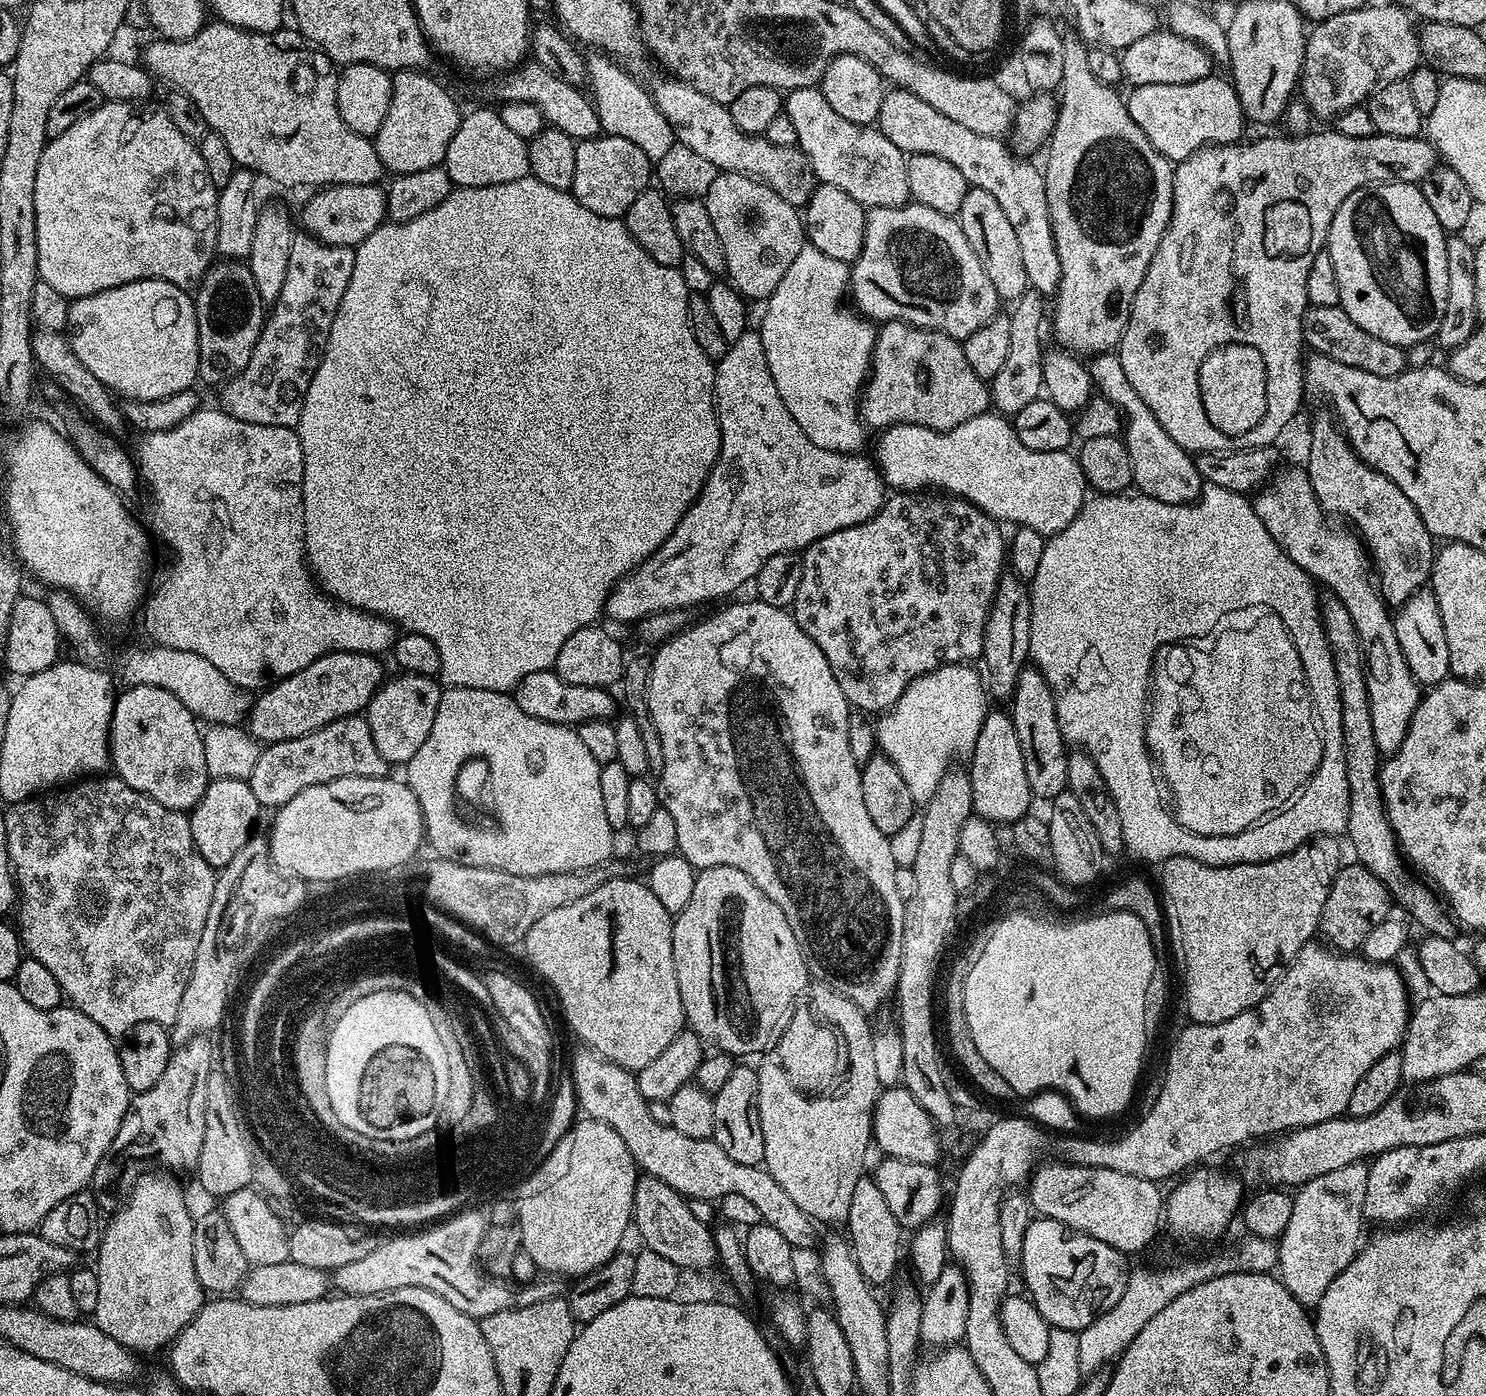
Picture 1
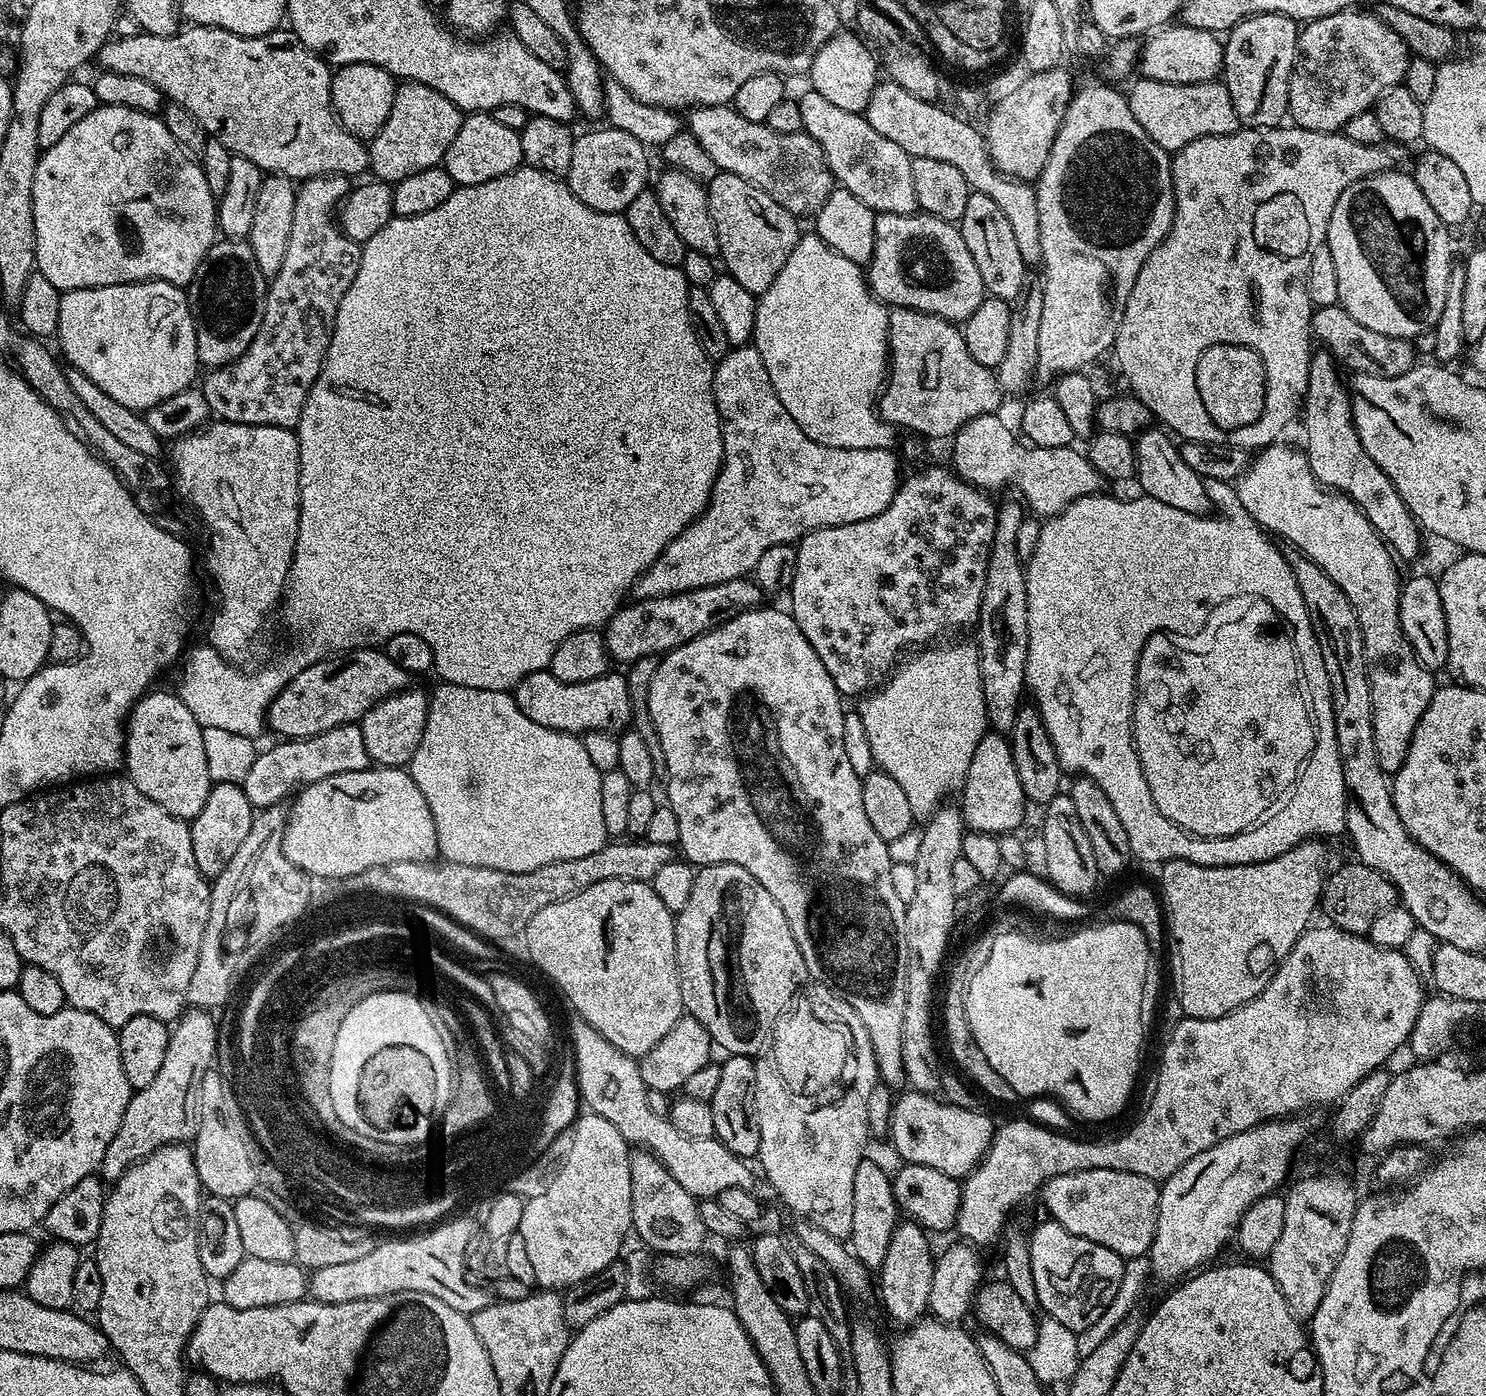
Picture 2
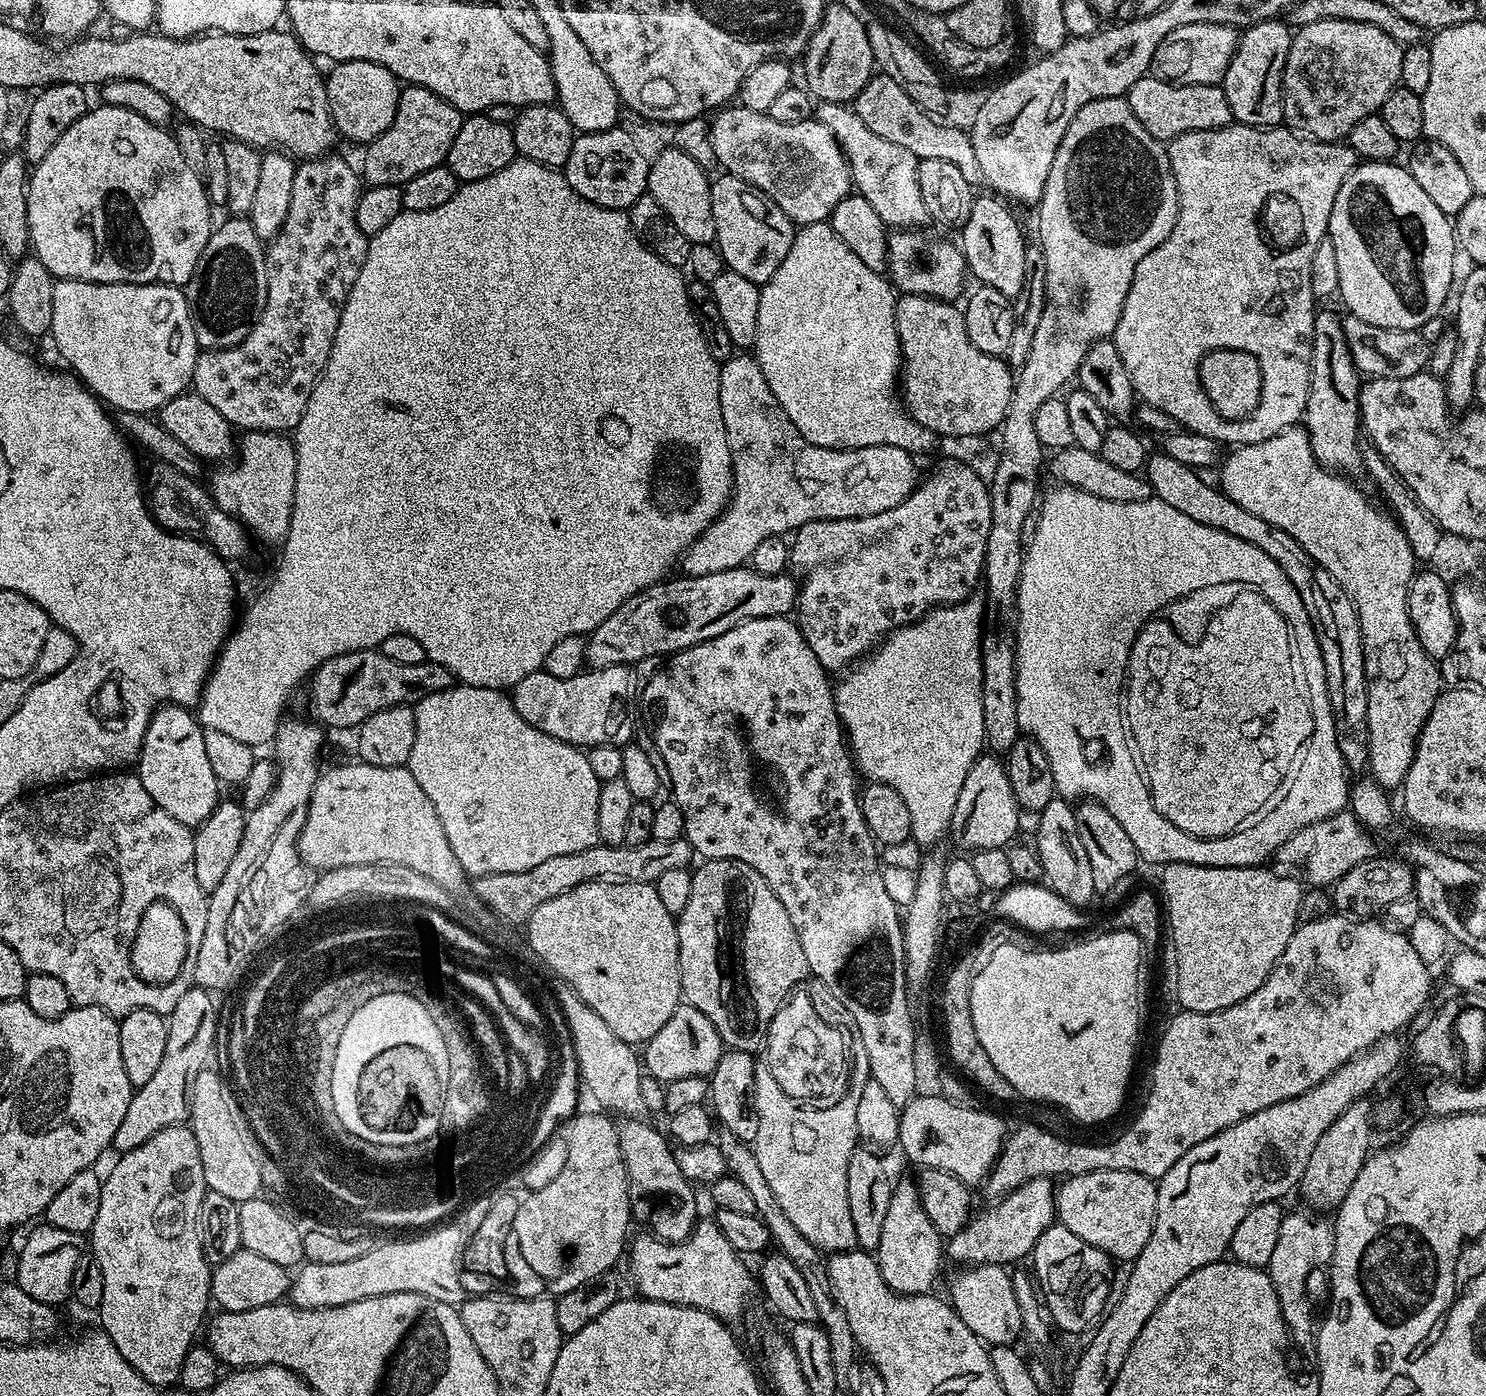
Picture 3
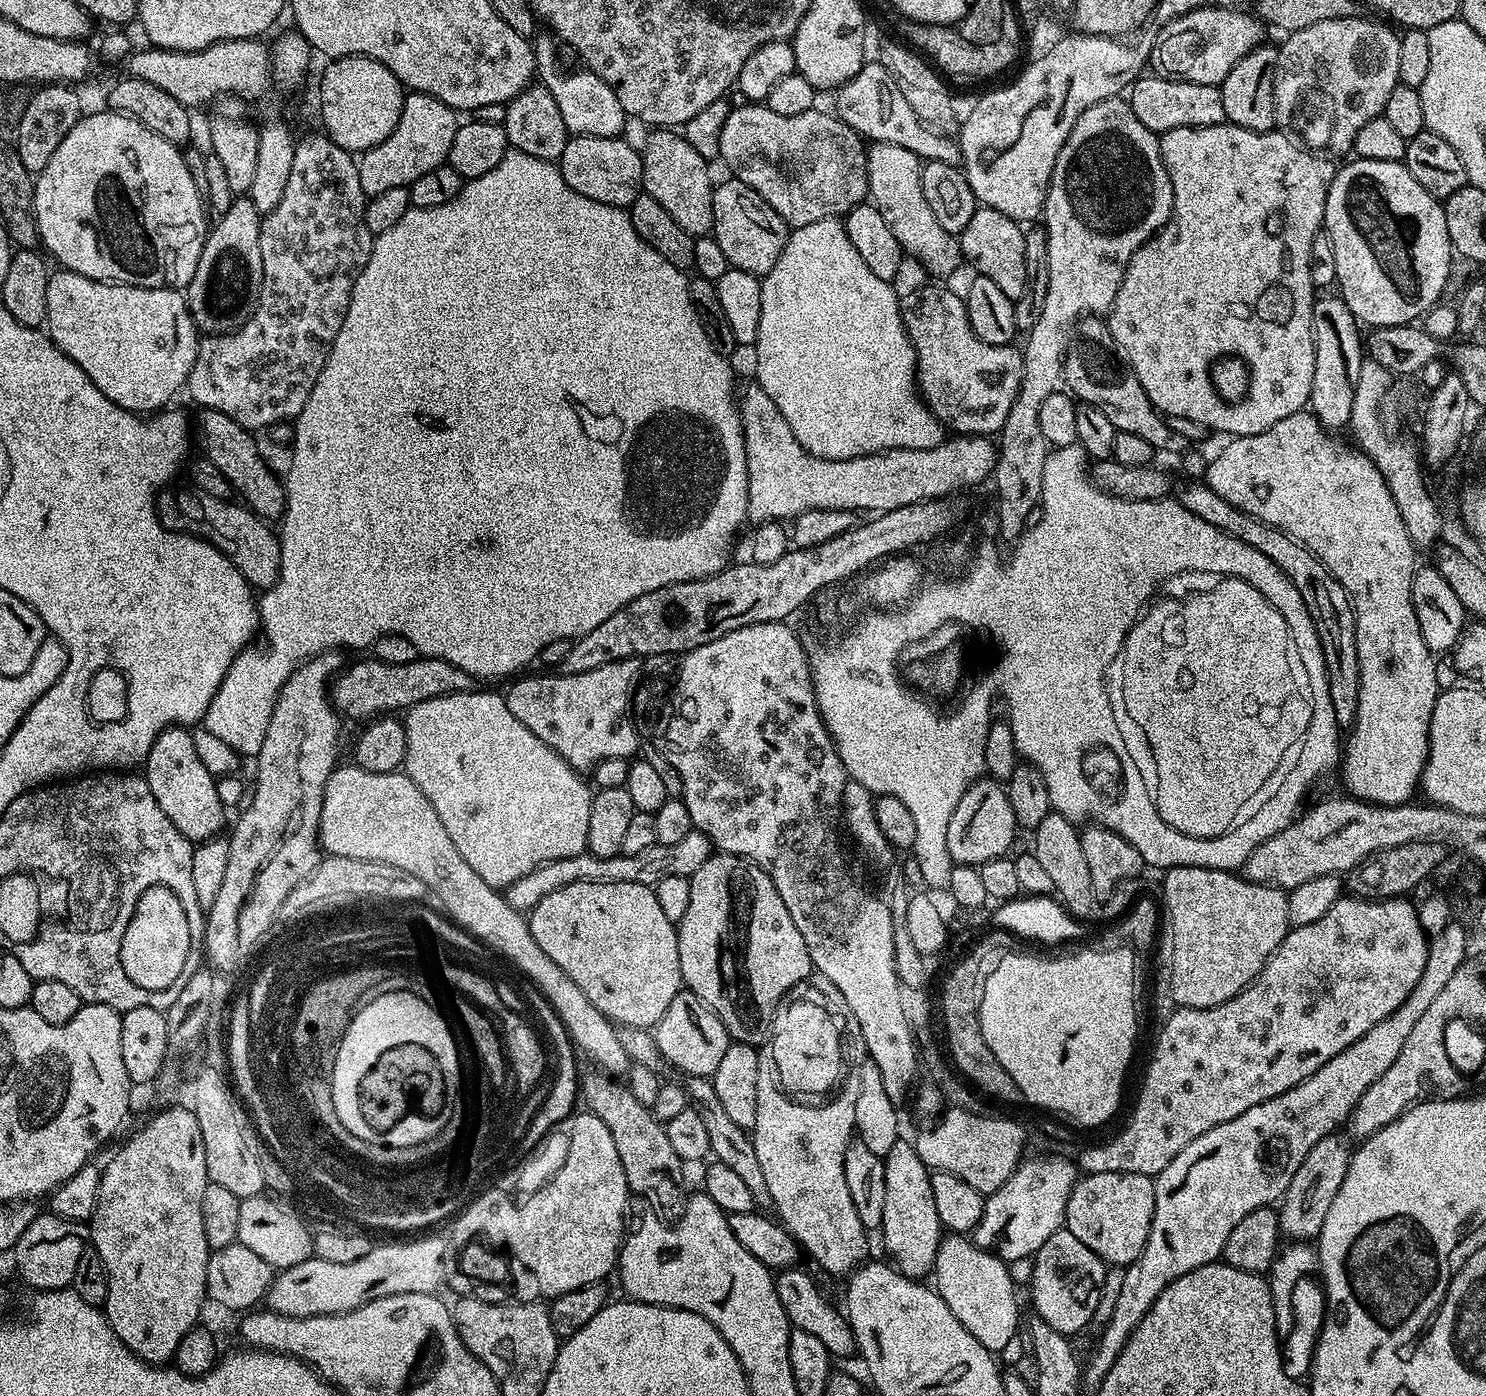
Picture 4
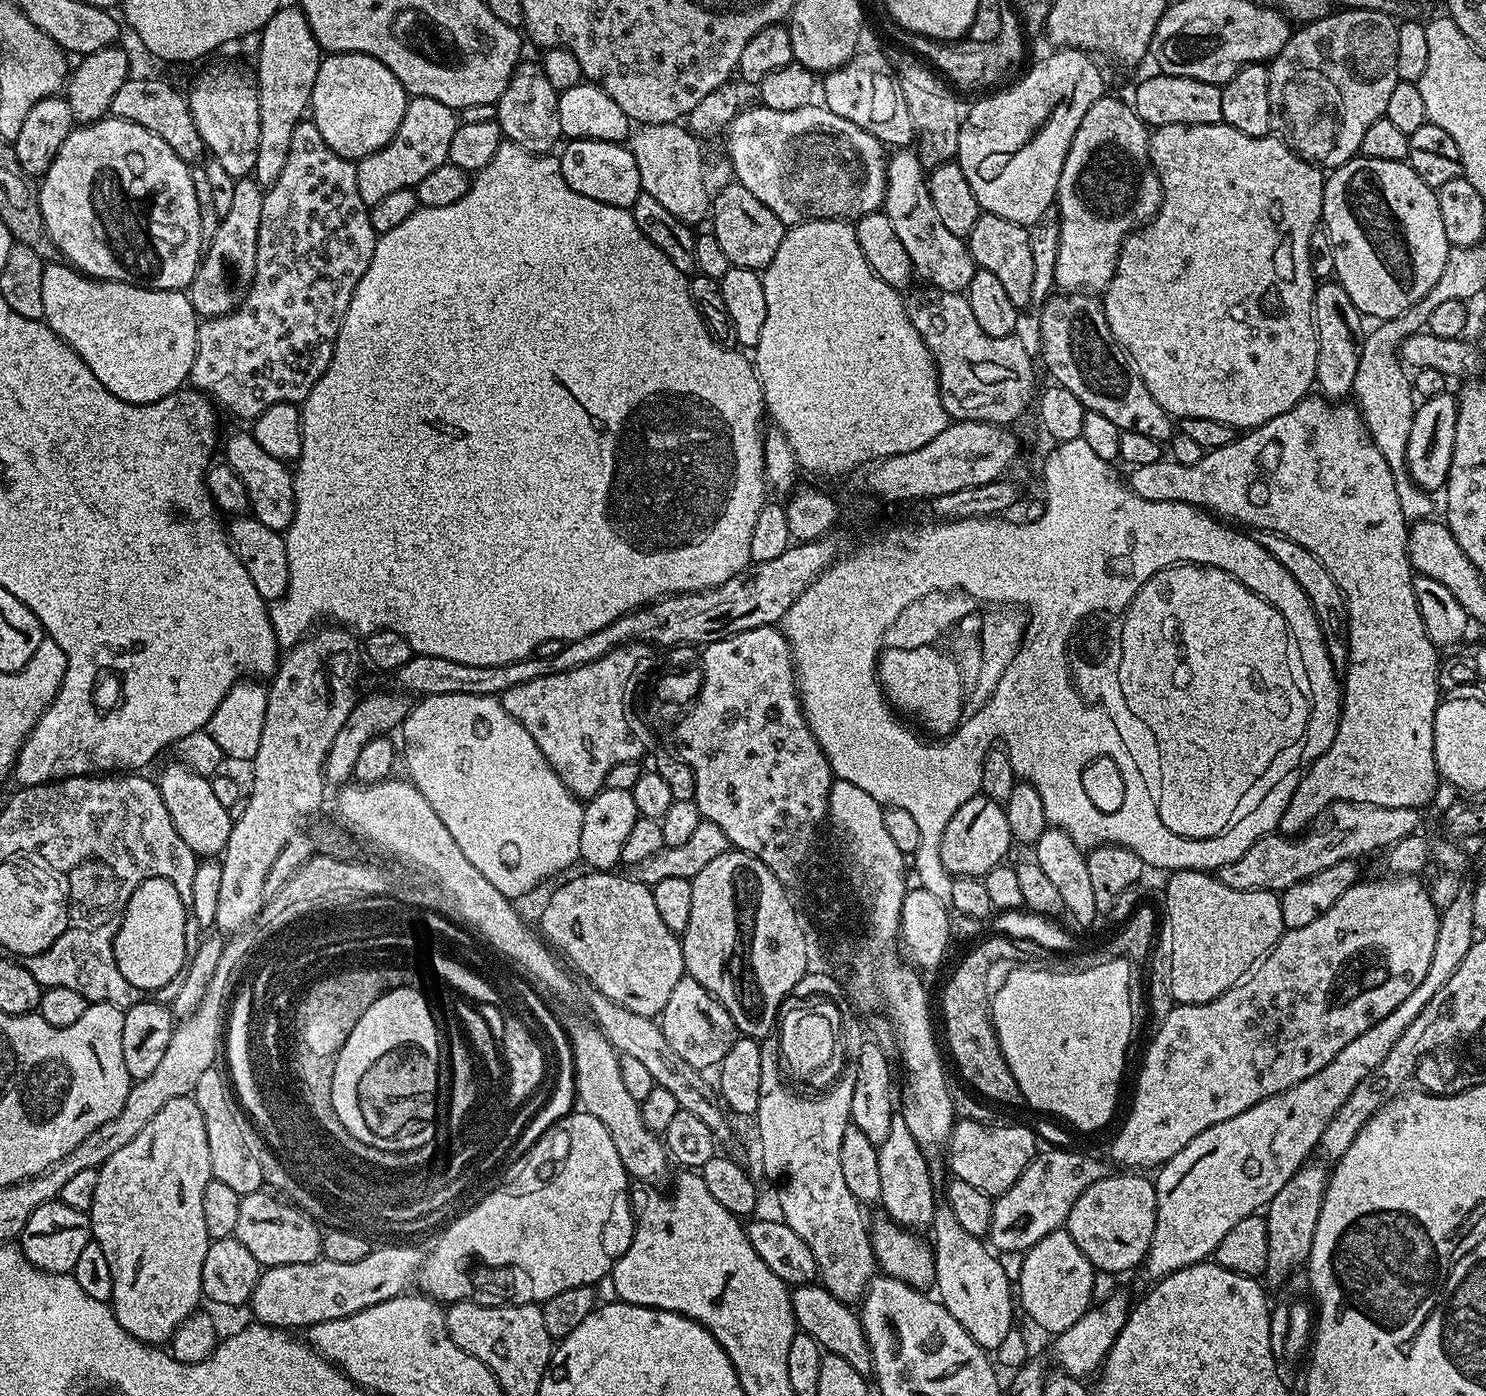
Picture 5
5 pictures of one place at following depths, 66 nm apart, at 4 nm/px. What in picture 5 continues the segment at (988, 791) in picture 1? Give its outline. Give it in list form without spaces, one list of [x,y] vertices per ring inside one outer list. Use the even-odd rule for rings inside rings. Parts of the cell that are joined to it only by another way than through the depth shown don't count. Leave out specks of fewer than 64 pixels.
[[[977,794],[971,796],[946,822],[946,830],[940,839],[942,864],[953,878],[958,876],[983,877],[994,866],[1005,859],[1008,847],[1014,841],[1010,834],[1010,825],[1006,822],[1006,814],[1001,801],[991,800],[989,796]]]

